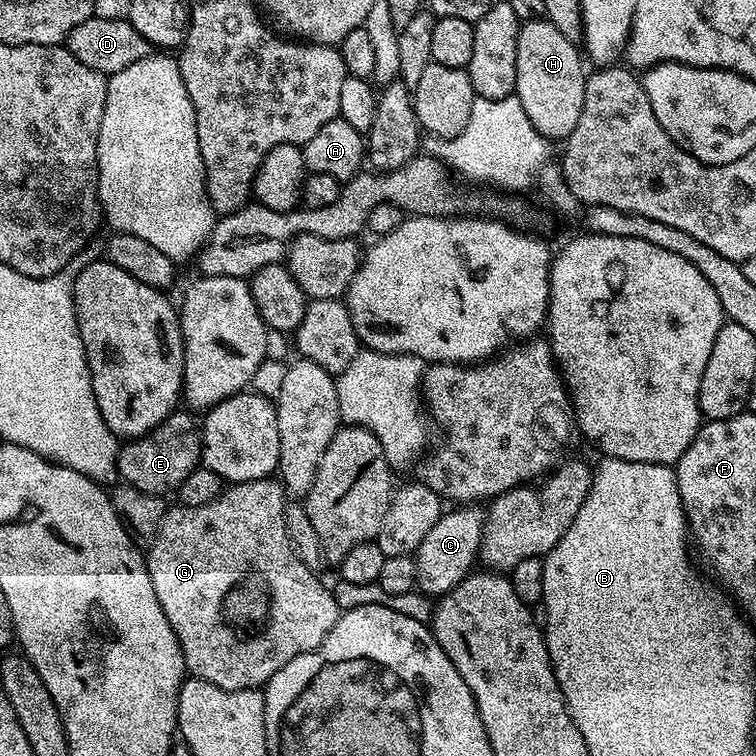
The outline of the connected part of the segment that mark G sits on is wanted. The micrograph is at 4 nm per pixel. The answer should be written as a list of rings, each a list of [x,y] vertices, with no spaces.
[[[269,478],[233,484],[225,487],[217,500],[206,502],[206,506],[169,507],[162,518],[162,526],[158,530],[156,541],[146,552],[150,582],[154,582],[154,594],[158,594],[162,614],[166,614],[166,622],[170,622],[170,626],[178,638],[185,669],[195,679],[210,682],[227,692],[247,688],[263,689],[267,685],[268,679],[274,674],[278,674],[278,670],[282,670],[282,666],[286,666],[286,662],[290,662],[290,658],[298,658],[298,654],[315,652],[317,646],[330,634],[337,618],[342,615],[342,608],[336,605],[336,600],[328,593],[327,586],[316,577],[317,573],[313,569],[306,566],[306,562],[302,562],[302,558],[296,553],[296,548],[290,542],[290,534],[286,534],[285,503],[286,493],[279,479]]]

